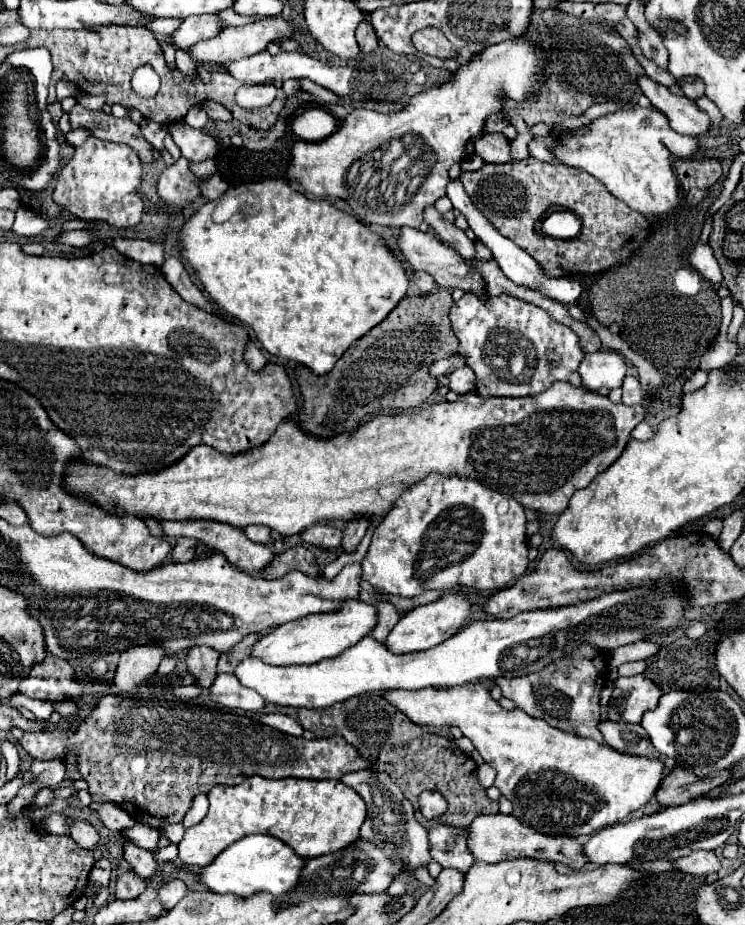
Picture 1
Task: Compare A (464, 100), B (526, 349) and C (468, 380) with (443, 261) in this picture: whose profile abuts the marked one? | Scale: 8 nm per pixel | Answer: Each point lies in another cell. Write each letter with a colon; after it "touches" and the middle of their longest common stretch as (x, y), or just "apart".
A: touches (408, 226)
B: touches (478, 296)
C: apart

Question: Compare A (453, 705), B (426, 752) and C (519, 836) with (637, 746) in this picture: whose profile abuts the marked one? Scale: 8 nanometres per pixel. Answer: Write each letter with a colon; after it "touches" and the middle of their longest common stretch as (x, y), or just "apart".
A: touches (637, 754)
B: apart
C: apart

